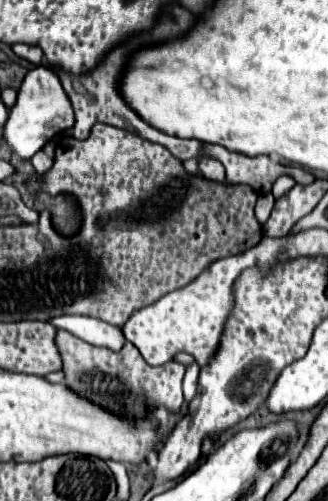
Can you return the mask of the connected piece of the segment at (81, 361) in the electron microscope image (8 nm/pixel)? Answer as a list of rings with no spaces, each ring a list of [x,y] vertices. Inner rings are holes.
[[[58,331],[56,345],[62,353],[64,361],[64,373],[66,373],[66,385],[74,389],[78,395],[106,407],[108,411],[116,415],[128,415],[128,417],[144,417],[146,401],[152,397],[158,405],[168,407],[168,411],[178,411],[182,405],[182,377],[184,377],[184,365],[176,361],[168,361],[160,367],[150,367],[140,351],[126,341],[124,347],[116,353],[106,347],[94,347],[78,337],[74,337],[68,331]],[[92,381],[94,381],[94,399],[92,399]]]

